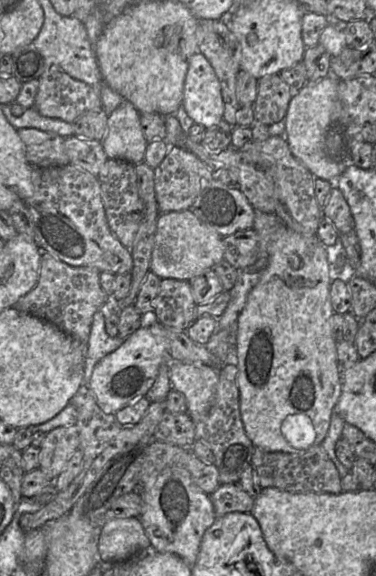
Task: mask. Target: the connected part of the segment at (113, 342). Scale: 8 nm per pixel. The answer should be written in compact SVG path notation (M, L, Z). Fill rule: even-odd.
M98 310L93 316L86 348L83 384L89 384L96 364L106 355L118 349L124 340L119 336L110 337L107 334L104 313Z

